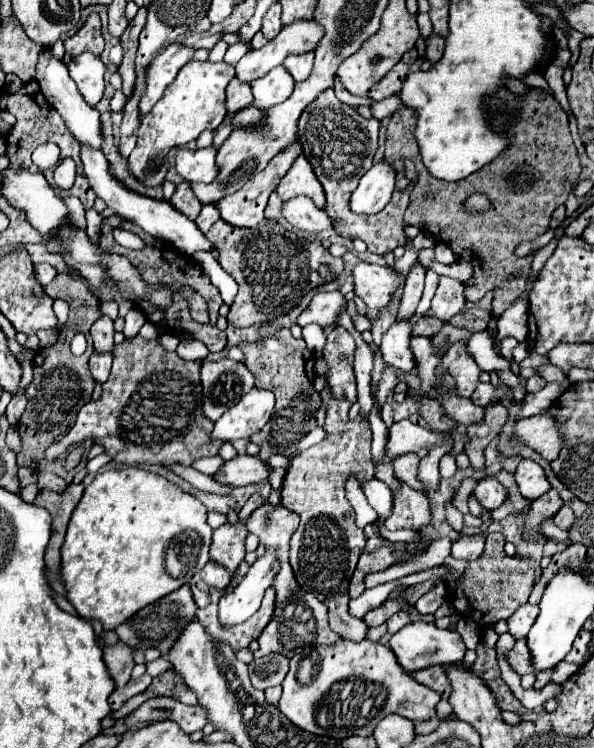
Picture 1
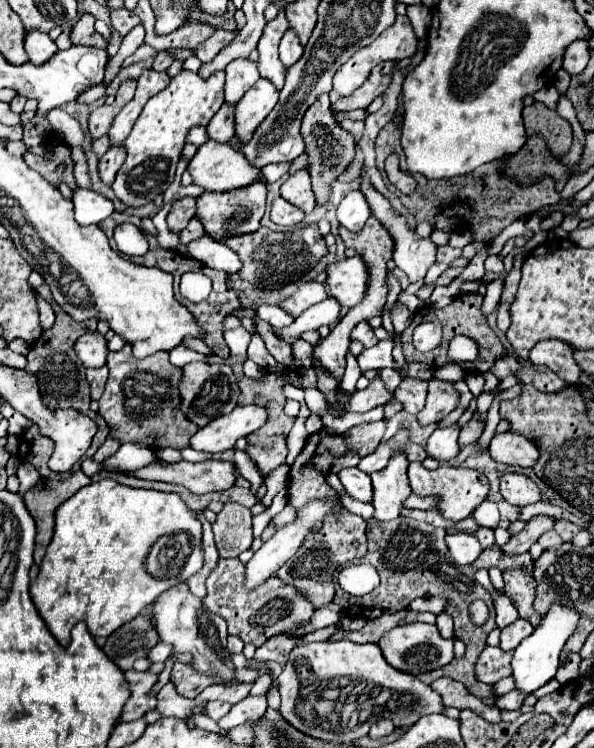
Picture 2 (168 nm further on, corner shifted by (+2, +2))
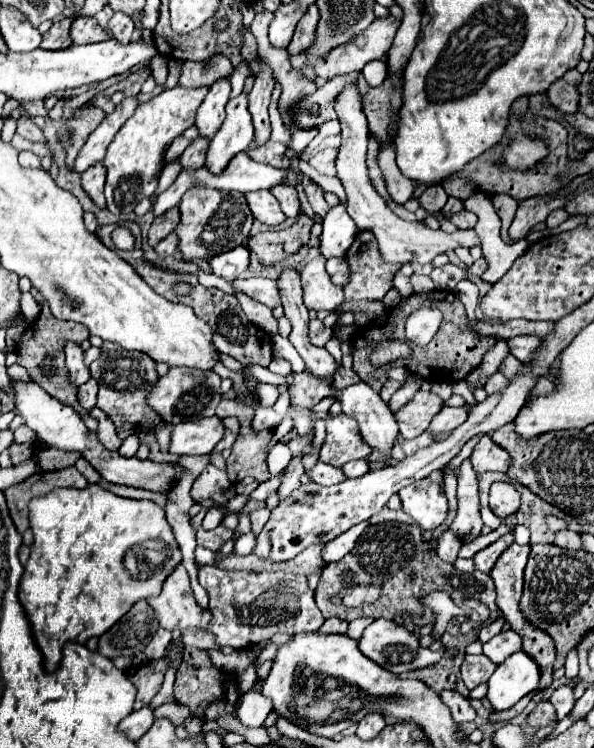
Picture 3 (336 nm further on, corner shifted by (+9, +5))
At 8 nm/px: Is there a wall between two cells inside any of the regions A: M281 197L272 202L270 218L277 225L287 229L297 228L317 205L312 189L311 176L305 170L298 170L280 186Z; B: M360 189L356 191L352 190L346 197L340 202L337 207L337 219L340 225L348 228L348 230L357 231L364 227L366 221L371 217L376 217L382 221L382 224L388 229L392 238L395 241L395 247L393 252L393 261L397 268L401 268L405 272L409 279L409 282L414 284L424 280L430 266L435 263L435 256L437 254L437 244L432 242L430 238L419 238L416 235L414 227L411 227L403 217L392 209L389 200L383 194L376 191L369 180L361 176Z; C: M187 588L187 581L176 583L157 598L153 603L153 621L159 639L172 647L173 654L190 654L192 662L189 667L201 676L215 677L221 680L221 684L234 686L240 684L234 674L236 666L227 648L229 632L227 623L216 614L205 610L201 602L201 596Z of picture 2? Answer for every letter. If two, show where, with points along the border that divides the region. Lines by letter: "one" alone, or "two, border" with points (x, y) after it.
A: two, border (280, 197), (290, 201), (306, 213)
B: two, border (359, 190), (366, 197), (373, 216)
C: one

